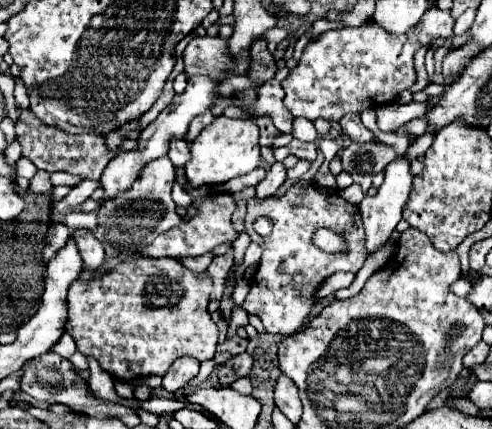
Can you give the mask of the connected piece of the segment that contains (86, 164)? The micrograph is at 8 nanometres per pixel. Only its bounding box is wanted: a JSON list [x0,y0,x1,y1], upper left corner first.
[16,109,118,181]

